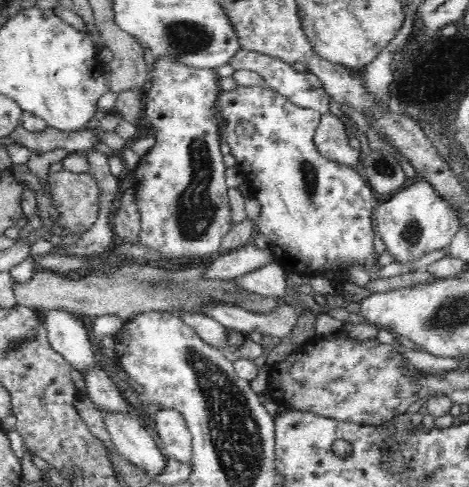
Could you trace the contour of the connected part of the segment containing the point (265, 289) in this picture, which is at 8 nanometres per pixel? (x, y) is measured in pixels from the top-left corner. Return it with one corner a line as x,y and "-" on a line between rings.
274,261
260,270
238,276
238,278
234,278
234,281
252,292
272,298
284,298
284,290
286,290
284,273
284,267

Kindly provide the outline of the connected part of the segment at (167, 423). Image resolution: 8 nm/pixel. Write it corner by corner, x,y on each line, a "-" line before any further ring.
160,409
154,418
154,432
164,444
166,455
182,463
193,458
192,437
184,417
174,409

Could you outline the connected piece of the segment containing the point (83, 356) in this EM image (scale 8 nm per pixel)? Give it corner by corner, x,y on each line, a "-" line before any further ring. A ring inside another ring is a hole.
48,310
45,313
48,339
52,349
60,352
82,376
96,372
98,364
88,332
78,314
67,310

